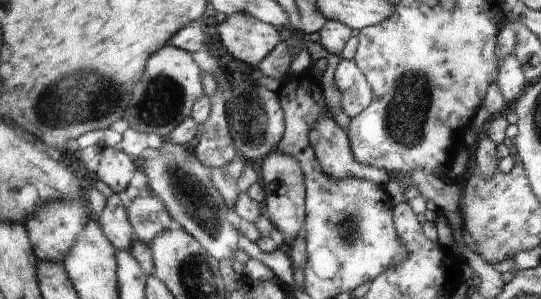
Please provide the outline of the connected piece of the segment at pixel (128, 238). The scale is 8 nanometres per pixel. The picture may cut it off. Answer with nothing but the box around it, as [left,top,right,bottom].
[98,193,135,250]

